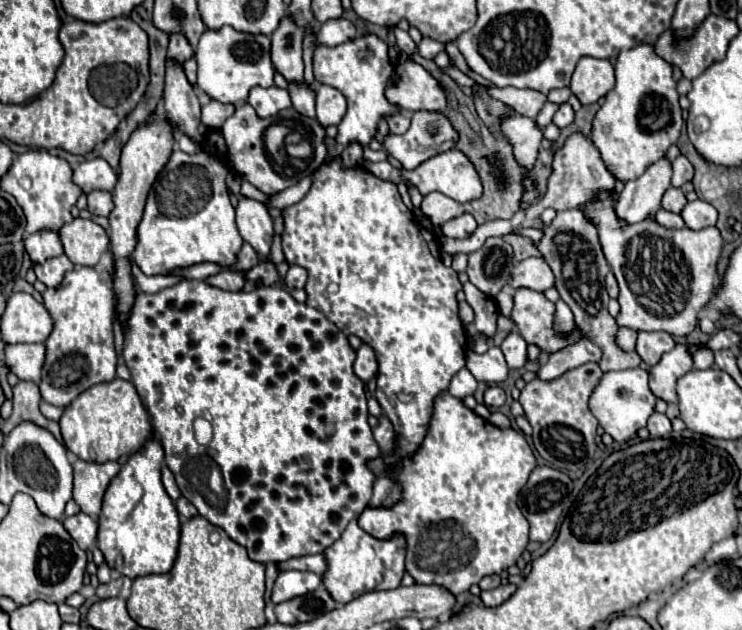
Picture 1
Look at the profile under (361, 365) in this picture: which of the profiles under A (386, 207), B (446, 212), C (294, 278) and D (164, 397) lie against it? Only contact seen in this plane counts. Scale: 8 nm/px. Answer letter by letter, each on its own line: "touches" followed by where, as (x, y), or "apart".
A: touches (375, 356)
B: apart
C: apart
D: touches (353, 369)

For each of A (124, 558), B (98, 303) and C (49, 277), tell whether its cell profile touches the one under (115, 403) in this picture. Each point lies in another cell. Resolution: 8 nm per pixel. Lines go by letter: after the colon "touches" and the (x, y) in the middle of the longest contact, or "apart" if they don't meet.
A: touches (143, 445)
B: touches (89, 387)
C: apart

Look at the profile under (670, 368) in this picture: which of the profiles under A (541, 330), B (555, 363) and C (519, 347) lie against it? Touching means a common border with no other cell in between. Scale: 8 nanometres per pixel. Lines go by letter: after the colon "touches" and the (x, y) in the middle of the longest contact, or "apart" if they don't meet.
A: apart
B: apart
C: apart

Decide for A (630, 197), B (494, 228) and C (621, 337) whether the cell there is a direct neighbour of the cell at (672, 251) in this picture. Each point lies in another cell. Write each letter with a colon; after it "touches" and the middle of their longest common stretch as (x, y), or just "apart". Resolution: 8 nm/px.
A: touches (625, 221)
B: touches (597, 198)
C: touches (629, 328)

